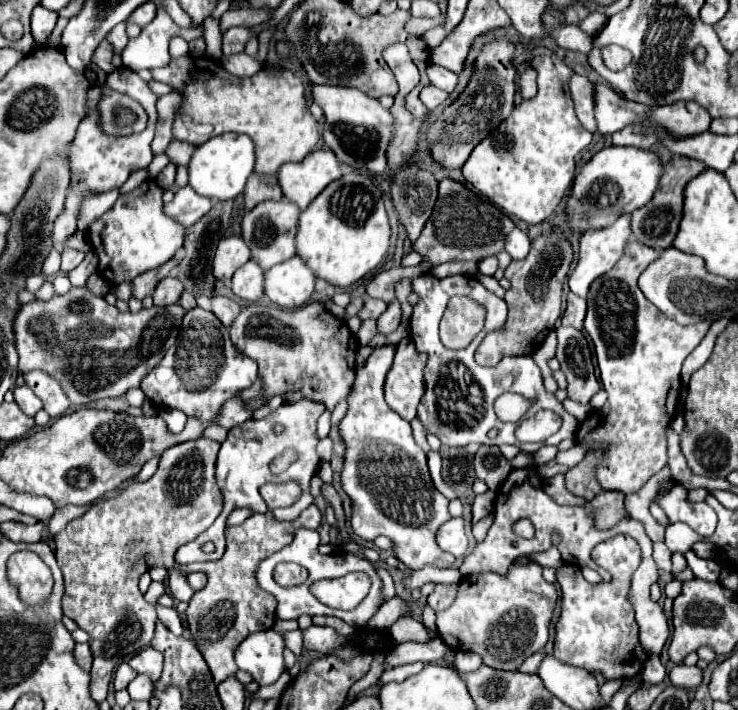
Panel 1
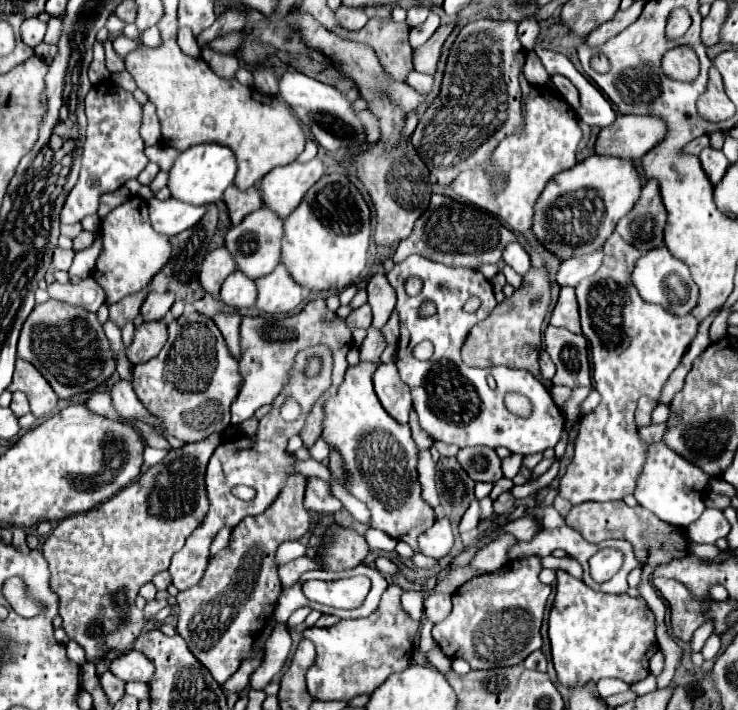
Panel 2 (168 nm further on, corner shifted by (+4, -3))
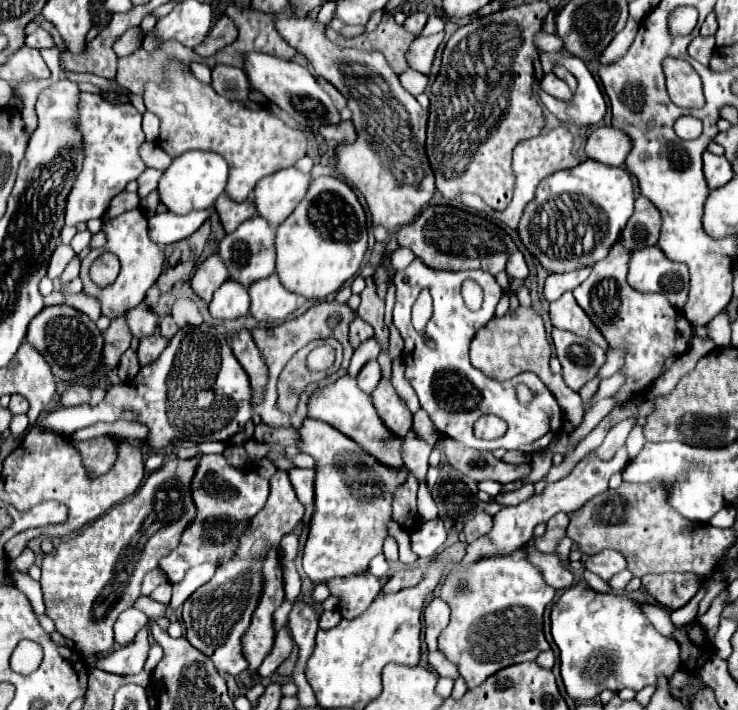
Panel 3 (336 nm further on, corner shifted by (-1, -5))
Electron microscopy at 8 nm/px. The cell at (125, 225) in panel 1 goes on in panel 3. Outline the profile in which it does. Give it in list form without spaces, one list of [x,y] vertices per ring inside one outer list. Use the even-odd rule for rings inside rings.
[[[139,208],[123,212],[121,216],[109,220],[107,224],[103,224],[103,232],[107,234],[107,246],[103,250],[91,250],[91,254],[81,262],[81,280],[85,284],[83,292],[87,292],[89,296],[97,296],[101,300],[103,314],[109,316],[109,318],[115,318],[115,316],[121,316],[123,312],[135,308],[139,302],[145,300],[147,290],[157,282],[157,278],[163,270],[165,254],[163,254],[163,248],[149,238],[147,218],[145,218],[143,210],[139,210]],[[103,252],[113,252],[119,258],[121,272],[119,272],[117,280],[111,286],[99,290],[99,286],[89,278],[89,268]]]

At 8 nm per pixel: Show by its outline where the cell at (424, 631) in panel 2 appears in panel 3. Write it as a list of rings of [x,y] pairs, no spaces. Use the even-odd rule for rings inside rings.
[[[433,650],[433,652],[429,652],[427,660],[429,660],[429,666],[431,666],[439,676],[451,676],[451,678],[457,678],[457,676],[459,676],[455,664],[451,664],[451,662],[443,656],[441,650]]]

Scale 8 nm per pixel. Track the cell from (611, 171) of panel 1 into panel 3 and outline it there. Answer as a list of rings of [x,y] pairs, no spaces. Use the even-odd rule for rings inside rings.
[[[585,160],[575,168],[551,174],[539,184],[535,200],[527,204],[521,216],[519,236],[527,250],[537,256],[549,272],[593,266],[603,260],[619,240],[621,230],[633,214],[633,202],[633,180],[625,168]]]

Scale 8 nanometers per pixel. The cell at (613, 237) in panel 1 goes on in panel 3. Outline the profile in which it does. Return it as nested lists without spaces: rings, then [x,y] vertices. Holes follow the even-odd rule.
[[[579,268],[573,272],[565,272],[565,274],[549,274],[549,278],[545,280],[545,288],[543,288],[543,296],[553,302],[557,300],[563,292],[577,288],[581,282],[585,282],[591,274],[591,268]]]

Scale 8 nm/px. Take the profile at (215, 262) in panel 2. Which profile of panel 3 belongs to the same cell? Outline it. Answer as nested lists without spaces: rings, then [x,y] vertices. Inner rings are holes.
[[[213,254],[209,256],[195,272],[195,276],[191,278],[191,286],[195,290],[195,294],[199,294],[207,304],[211,302],[215,290],[225,282],[229,280],[229,272],[227,272],[227,266],[225,262]]]

